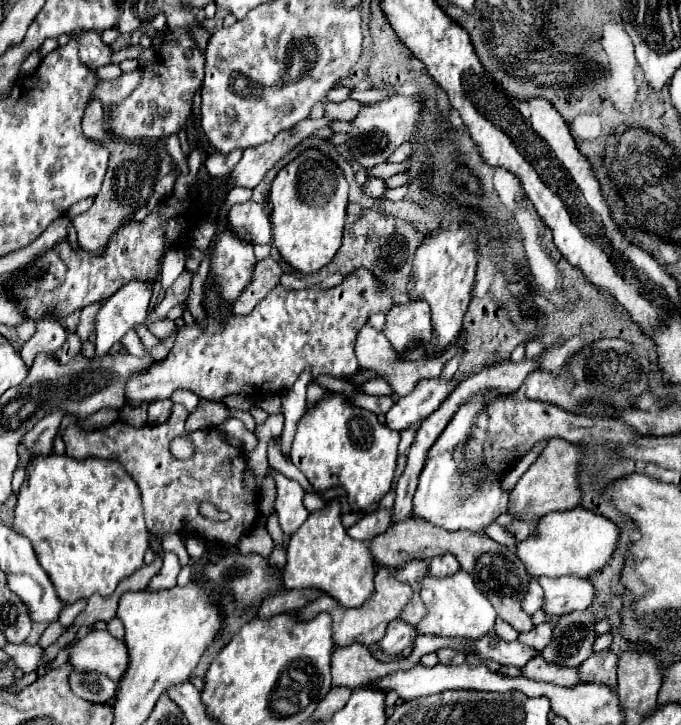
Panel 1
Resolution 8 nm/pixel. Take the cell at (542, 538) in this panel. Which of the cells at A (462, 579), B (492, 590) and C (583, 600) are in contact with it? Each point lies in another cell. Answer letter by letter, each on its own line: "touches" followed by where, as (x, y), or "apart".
A: apart
B: touches (523, 563)
C: touches (561, 575)

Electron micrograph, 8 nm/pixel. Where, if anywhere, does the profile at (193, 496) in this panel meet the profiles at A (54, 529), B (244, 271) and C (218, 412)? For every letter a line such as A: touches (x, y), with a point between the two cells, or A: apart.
A: touches (127, 473)
B: apart
C: touches (196, 429)

